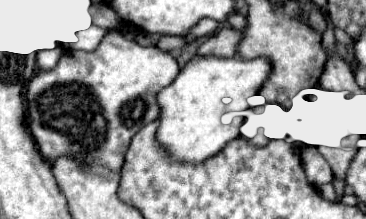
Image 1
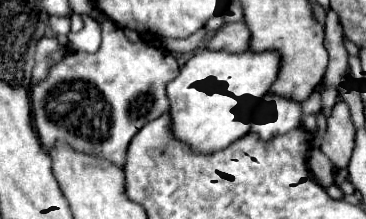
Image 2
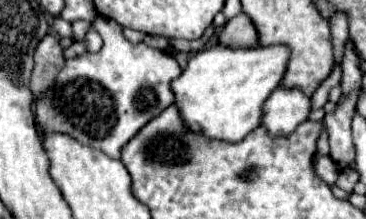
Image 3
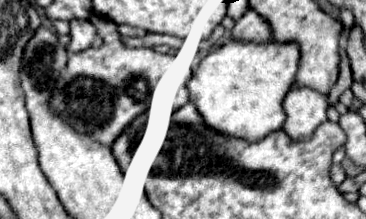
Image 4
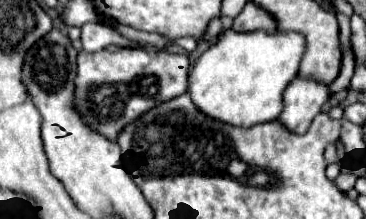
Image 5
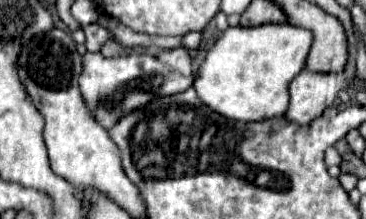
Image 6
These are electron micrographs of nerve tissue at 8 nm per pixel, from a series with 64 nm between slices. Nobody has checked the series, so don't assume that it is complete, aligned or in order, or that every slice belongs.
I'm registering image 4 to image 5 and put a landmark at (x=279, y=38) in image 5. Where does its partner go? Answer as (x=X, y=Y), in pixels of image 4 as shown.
(x=283, y=40)

